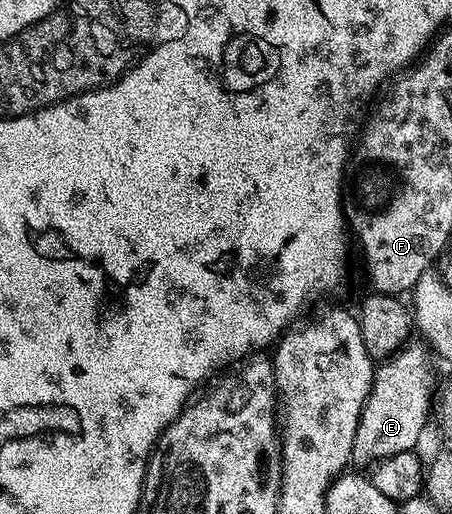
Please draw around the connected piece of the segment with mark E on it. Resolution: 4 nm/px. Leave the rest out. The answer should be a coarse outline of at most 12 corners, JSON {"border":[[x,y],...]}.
{"border":[[410,341],[376,367],[354,467],[413,450],[434,362]]}

